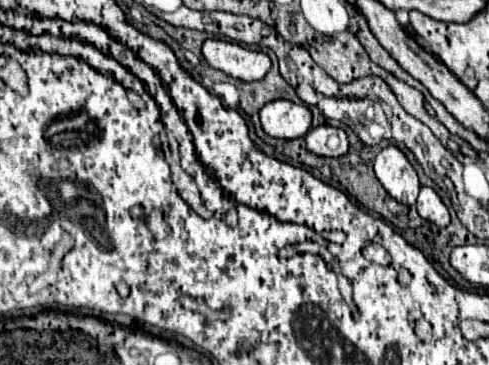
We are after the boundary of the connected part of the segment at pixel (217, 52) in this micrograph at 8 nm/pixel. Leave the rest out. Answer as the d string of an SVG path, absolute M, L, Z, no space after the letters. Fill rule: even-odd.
M222 39L204 41L202 55L210 67L240 81L258 81L270 71L272 65L266 53Z

